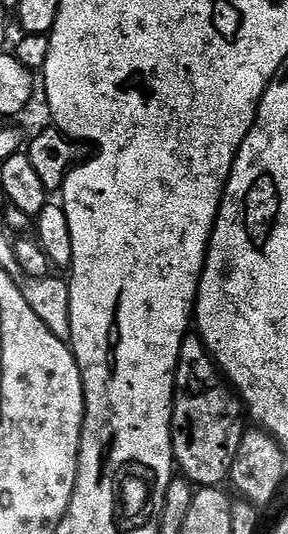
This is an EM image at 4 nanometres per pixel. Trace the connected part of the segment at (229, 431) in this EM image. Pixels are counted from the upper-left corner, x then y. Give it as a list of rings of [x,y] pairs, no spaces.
[[[197,334],[186,335],[180,346],[170,430],[174,463],[191,484],[198,488],[216,488],[229,481],[236,450],[240,450],[240,438],[248,431],[244,405]]]

